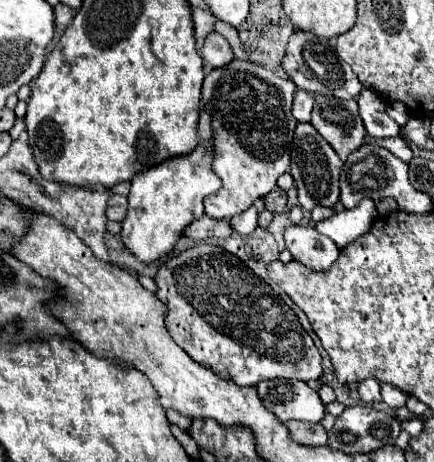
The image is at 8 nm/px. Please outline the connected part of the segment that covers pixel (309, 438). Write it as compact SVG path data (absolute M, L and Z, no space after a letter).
M291 420L291 422L285 424L285 428L289 430L291 438L299 444L305 444L305 446L327 444L327 432L321 424L307 424L307 422Z

